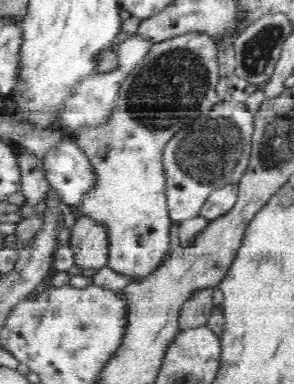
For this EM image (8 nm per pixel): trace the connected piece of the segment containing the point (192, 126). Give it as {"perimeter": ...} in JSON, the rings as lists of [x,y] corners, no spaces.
{"perimeter":[[[221,102],[206,118],[189,123],[172,137],[165,146],[164,172],[168,176],[168,206],[173,221],[179,224],[196,218],[202,205],[217,190],[243,183],[252,159],[252,141],[259,114],[260,111],[253,116],[245,104]]]}

